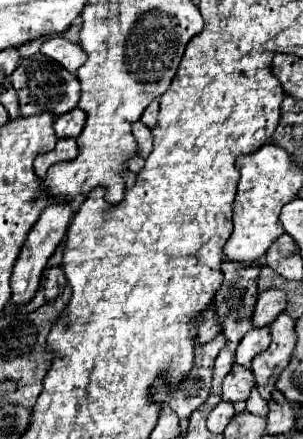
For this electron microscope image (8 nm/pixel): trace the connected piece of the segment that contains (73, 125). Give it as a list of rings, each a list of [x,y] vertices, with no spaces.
[[[72,109],[54,121],[54,131],[58,137],[78,137],[86,123],[86,113],[82,109]]]

